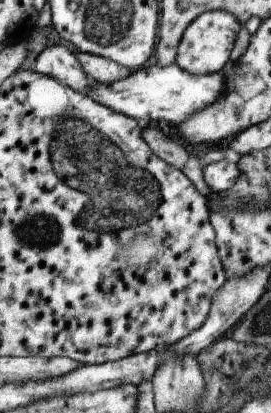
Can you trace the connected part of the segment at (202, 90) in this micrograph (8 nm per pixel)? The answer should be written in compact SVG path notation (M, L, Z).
M149 63L139 70L129 73L124 79L110 83L98 83L90 80L88 95L115 112L122 112L140 123L157 123L165 127L176 126L195 111L202 111L203 107L210 107L219 95L224 93L226 85L226 70L208 75L192 75L190 72L172 64L160 67Z

